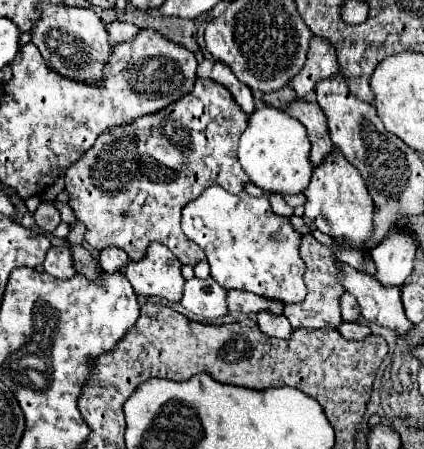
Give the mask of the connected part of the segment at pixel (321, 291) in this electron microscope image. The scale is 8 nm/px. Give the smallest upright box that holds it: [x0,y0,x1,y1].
[283,234,343,328]

